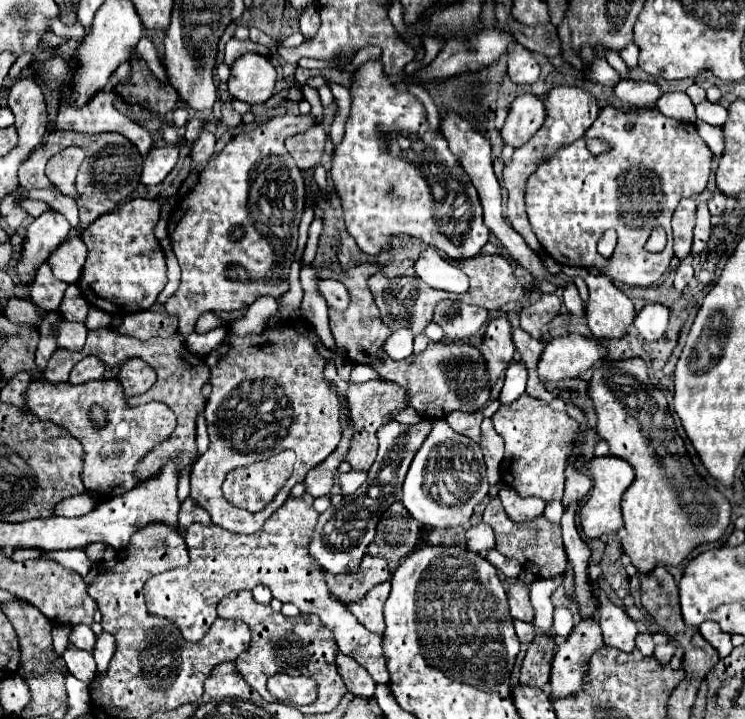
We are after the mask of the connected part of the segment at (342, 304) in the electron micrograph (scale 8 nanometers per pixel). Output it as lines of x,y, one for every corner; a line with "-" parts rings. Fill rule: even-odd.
321,279
319,281
319,291
323,295
323,299
327,301
329,307
343,311
349,305
349,293
345,289
343,283
333,281
333,279

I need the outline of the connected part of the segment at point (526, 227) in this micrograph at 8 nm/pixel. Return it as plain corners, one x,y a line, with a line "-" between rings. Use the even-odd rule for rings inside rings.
561,85
555,87
547,93
545,97
545,105
547,105
547,119
543,123
543,127
519,149
515,149
511,161
507,161
505,169
503,169
503,183
507,189
507,207
505,207
505,217
509,217
511,227
525,239
525,243
539,253
541,251
541,243
537,241
535,233
531,231
531,225
527,221
527,213
525,213
525,181
529,179
529,175
533,173
533,169
537,169
537,163
541,163
543,157
553,155
559,147
565,147
573,141
577,141
579,137
583,137
583,133
593,125
593,121
599,115
599,105
595,101
595,97
579,87
571,87
571,85

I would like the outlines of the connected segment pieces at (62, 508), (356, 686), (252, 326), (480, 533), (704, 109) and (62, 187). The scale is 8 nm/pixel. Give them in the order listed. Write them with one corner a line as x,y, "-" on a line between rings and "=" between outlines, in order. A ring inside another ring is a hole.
77,495
69,497
69,501
63,501
57,505
57,515
67,515
67,517
77,517
77,515
87,515
91,509
95,509
97,499
93,495
=
337,653
337,667
339,667
341,677
345,679
347,689
353,695
363,697
363,699
373,699
375,697
375,681
351,657
345,657
343,653
=
259,297
253,305
247,307
245,315
229,323
229,331
237,335
253,335
265,329
267,319
277,311
277,301
273,297
=
477,523
467,529
467,549
475,553
485,553
495,547
495,533
487,523
=
707,99
695,106
695,113
697,119
705,121
709,125
723,125
727,119
727,109
717,103
709,103
=
77,147
63,149
57,157
51,157
47,163
47,177
53,183
53,187
67,195
77,199
77,189
75,189
75,175
79,171
79,165
85,159
85,151

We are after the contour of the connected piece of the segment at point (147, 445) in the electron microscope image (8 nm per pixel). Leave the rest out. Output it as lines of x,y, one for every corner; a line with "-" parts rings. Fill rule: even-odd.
39,379
33,385
29,385
29,389
25,391
25,399
27,409
31,413
45,421
55,421
57,425
65,427
83,445
83,485
87,491
95,491
101,497
113,497
133,489
139,483
135,475
137,465
157,443
165,441
175,429
175,417
167,405
127,405
117,379
87,381
81,385
49,385
45,379
-
91,405
105,405
105,411
109,413
109,425
105,425
105,429
93,429
93,423
89,421

